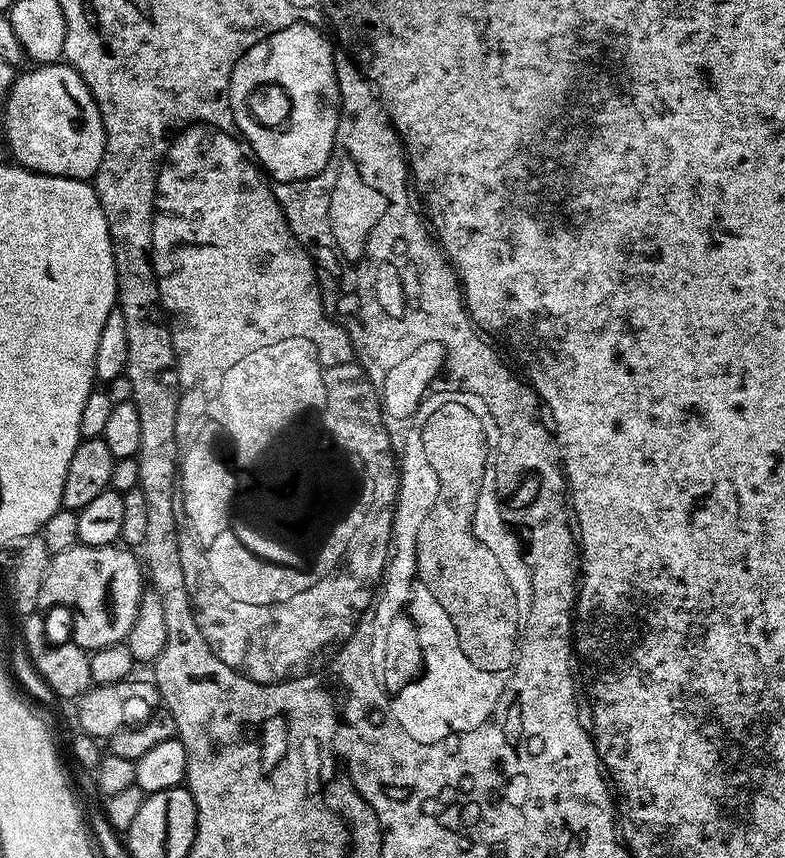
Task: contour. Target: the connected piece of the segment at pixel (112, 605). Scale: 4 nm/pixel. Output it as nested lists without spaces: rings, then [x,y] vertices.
[[[77,542],[70,550],[62,550],[42,572],[36,593],[36,607],[52,608],[61,604],[72,611],[71,643],[85,650],[123,644],[134,626],[140,599],[146,591],[146,576],[137,553],[124,546],[86,546]]]

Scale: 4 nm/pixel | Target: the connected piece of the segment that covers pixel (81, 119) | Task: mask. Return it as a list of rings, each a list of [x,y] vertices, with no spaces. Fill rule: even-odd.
[[[53,62],[51,64],[41,64],[32,66],[29,72],[24,72],[15,77],[12,81],[12,88],[8,96],[2,101],[4,108],[4,140],[8,143],[8,148],[12,151],[11,159],[19,164],[21,168],[28,168],[31,172],[41,172],[47,176],[65,176],[71,180],[91,181],[100,168],[100,163],[104,157],[104,123],[100,117],[100,111],[96,105],[96,99],[90,94],[86,82],[80,77],[71,64],[67,62]]]

